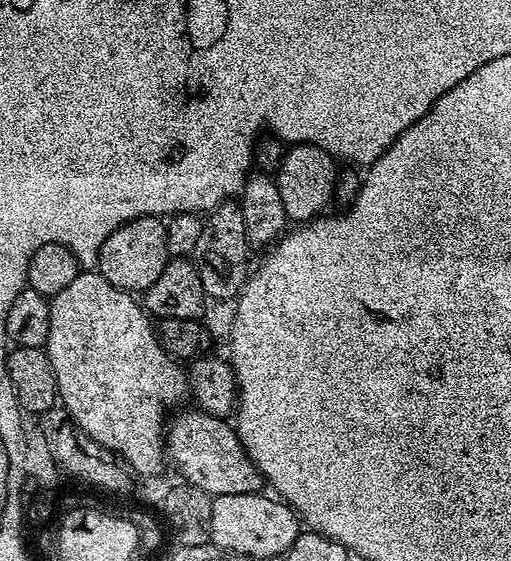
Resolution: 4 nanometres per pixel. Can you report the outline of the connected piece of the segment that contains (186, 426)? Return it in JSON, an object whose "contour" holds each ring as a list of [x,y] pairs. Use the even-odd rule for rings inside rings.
{"contour":[[[195,413],[180,415],[176,423],[169,422],[166,427],[166,455],[176,462],[180,479],[195,487],[201,487],[207,495],[233,495],[234,493],[257,494],[265,486],[263,475],[249,460],[246,449],[240,445],[231,422],[213,415]]]}

